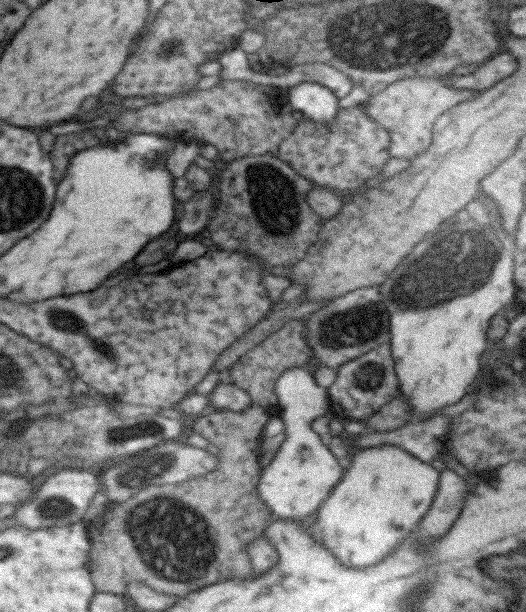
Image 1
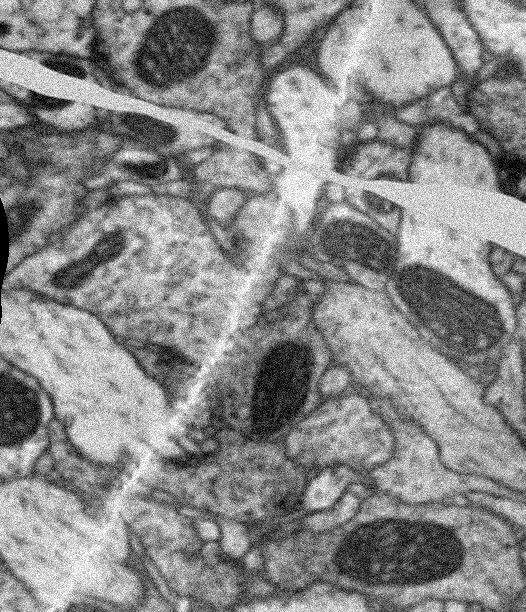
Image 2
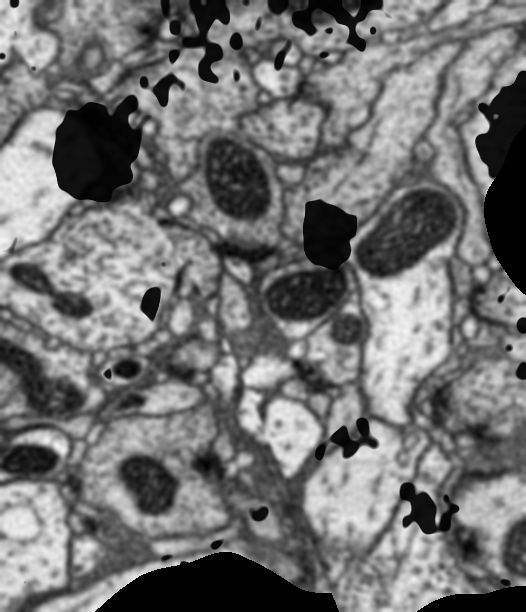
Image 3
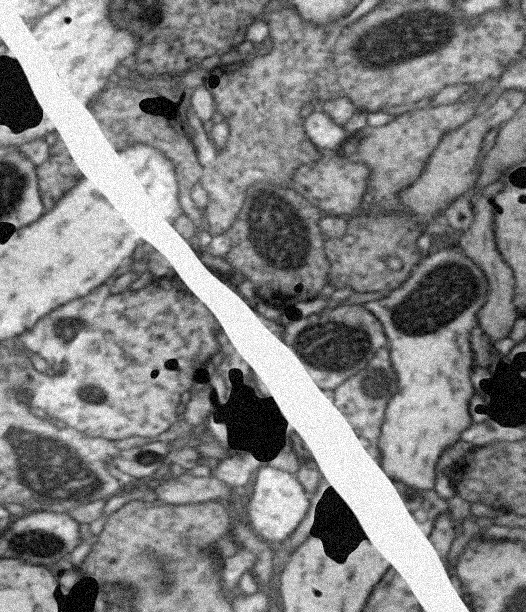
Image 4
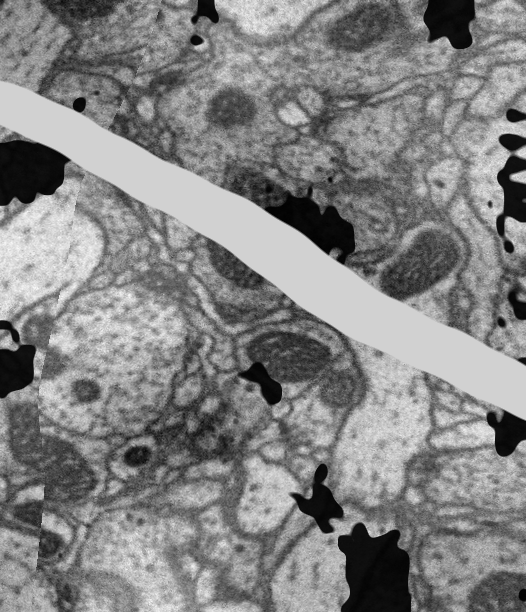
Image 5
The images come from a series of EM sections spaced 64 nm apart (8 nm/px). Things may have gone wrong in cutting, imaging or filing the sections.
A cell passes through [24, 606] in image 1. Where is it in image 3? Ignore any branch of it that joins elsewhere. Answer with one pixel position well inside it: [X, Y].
[9, 545]

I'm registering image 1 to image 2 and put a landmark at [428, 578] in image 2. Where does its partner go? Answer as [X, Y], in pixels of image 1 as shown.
[416, 6]

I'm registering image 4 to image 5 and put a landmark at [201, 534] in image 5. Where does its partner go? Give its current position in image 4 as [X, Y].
[223, 526]

